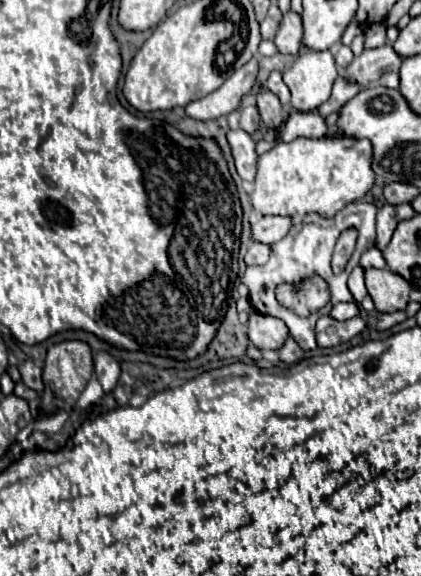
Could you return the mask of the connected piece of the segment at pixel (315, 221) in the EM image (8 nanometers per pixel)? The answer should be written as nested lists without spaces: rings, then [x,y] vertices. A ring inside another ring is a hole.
[[[352,202],[352,204],[346,204],[334,218],[330,220],[322,220],[320,216],[316,214],[310,214],[310,216],[304,216],[300,222],[296,222],[290,232],[272,246],[272,252],[270,252],[270,260],[264,264],[264,266],[248,266],[244,276],[242,276],[242,282],[248,286],[250,290],[250,304],[256,312],[260,314],[268,314],[268,316],[274,316],[274,318],[280,318],[288,330],[290,330],[290,336],[298,342],[298,346],[302,350],[316,350],[316,338],[314,338],[314,326],[316,326],[316,320],[322,316],[322,314],[328,314],[330,308],[338,302],[354,302],[348,286],[346,286],[346,280],[348,280],[348,274],[352,272],[352,268],[358,264],[360,256],[374,248],[376,246],[376,212],[378,208],[374,204],[368,204],[368,202]],[[354,226],[358,230],[358,244],[356,244],[356,250],[354,250],[354,256],[350,258],[348,262],[348,268],[344,270],[344,274],[336,276],[330,268],[330,260],[332,260],[332,250],[334,250],[334,244],[340,236],[340,232],[344,232],[346,228]],[[312,276],[320,276],[328,282],[328,288],[330,288],[330,302],[310,314],[310,316],[298,316],[296,312],[280,306],[280,302],[276,300],[276,288],[280,284],[300,284],[304,278],[312,278]]]

